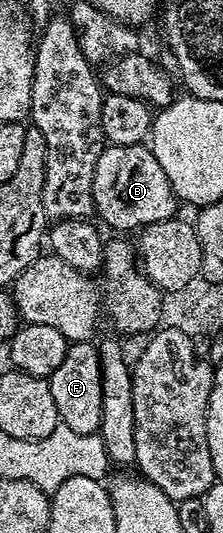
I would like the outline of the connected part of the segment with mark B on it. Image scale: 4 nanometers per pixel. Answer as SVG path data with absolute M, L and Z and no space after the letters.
M145 143L103 147L92 178L92 194L97 219L103 225L106 223L108 227L115 228L118 234L137 233L149 224L175 219L177 212L174 211L180 208L168 175L164 174L163 167Z

